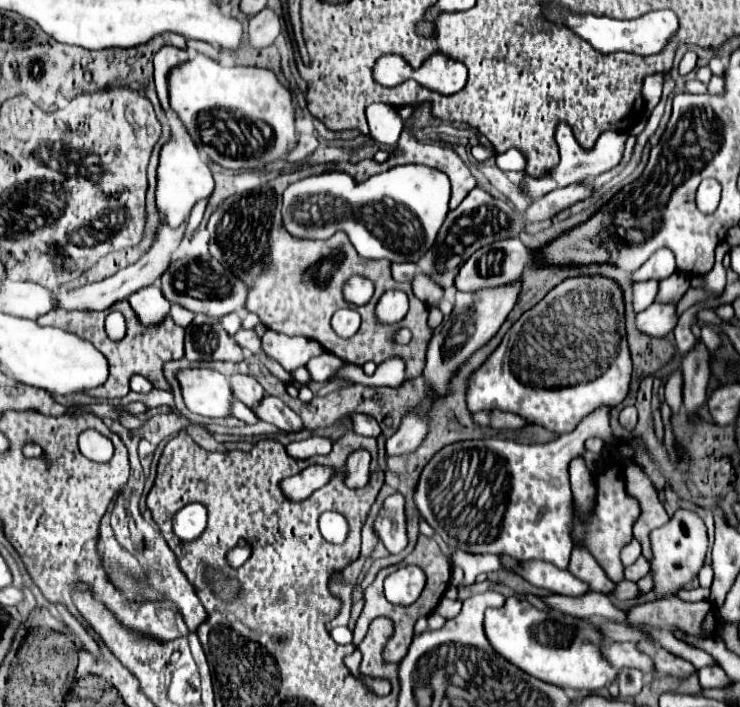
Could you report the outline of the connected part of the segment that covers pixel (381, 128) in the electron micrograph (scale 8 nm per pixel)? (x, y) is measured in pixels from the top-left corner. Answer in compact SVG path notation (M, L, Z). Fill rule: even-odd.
M372 103L368 109L370 137L382 145L396 145L402 133L402 119L386 103Z

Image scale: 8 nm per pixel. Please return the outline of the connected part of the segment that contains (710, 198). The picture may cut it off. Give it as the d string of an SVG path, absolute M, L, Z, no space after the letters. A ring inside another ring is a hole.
M704 179L696 191L696 207L702 213L712 213L720 201L720 183L716 179Z

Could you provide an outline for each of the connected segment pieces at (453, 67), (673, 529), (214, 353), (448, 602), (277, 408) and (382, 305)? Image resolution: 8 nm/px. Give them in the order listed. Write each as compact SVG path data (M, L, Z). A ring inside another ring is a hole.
M434 53L430 59L426 59L426 63L422 63L420 69L414 71L412 77L418 79L418 83L448 95L460 91L466 85L466 75L466 67L460 61L454 61L442 53ZM432 83L436 85L432 87Z
M678 509L670 521L650 533L650 547L652 547L652 559L650 559L650 573L654 587L652 591L658 597L670 597L676 595L684 585L688 585L692 579L698 577L704 557L708 551L708 535L704 519L690 509Z
M196 315L186 327L184 355L190 361L232 361L244 359L242 347L230 337L222 323L208 315Z
M444 597L444 599L438 603L436 613L442 615L444 619L450 619L450 617L456 617L456 615L458 615L460 607L462 607L460 601L452 601L452 599L446 599L446 597Z
M264 395L262 403L258 403L258 407L252 407L252 411L260 421L272 423L282 431L300 431L302 429L300 417L288 405L284 405L282 399L278 399L274 395Z
M388 291L382 295L376 307L376 317L382 323L392 325L392 323L398 323L406 311L408 311L408 297L402 291Z

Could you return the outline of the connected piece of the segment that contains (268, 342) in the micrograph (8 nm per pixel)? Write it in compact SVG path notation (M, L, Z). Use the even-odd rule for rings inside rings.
M270 329L262 335L262 349L266 355L274 357L286 371L304 367L312 357L324 353L322 345L314 339L290 337L284 333L274 333Z

